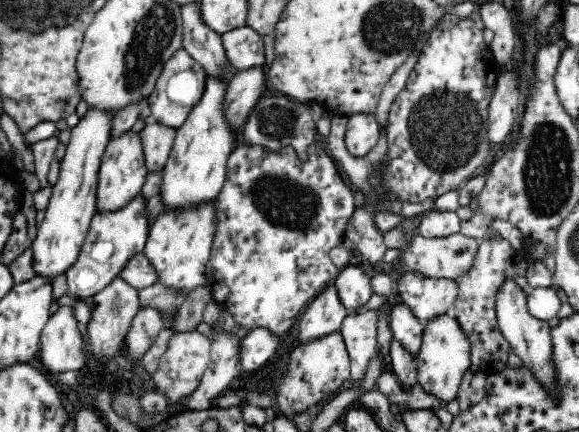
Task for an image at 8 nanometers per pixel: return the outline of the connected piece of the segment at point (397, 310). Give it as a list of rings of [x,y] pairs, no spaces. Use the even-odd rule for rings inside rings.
[[[404,301],[391,307],[388,311],[388,322],[393,339],[404,343],[416,356],[421,347],[424,322],[412,313],[412,309]]]

